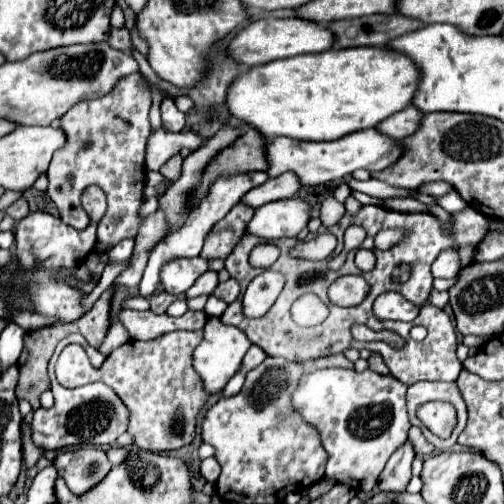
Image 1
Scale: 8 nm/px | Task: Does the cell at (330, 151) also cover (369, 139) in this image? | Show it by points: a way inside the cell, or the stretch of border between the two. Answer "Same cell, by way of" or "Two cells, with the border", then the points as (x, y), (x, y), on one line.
Same cell, by way of (349, 144)

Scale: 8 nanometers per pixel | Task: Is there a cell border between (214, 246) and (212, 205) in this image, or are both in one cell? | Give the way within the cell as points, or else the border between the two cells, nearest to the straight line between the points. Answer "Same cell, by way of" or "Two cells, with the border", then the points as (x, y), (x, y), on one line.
Two cells, with the border (200, 256), (205, 238), (209, 235), (209, 232), (212, 232), (215, 224), (218, 224), (219, 220), (222, 220), (231, 211), (231, 208), (241, 201)

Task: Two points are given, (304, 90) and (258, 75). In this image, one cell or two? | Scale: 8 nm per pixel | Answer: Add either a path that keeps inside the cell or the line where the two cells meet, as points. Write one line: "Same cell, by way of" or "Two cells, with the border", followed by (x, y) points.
Same cell, by way of (280, 87)

